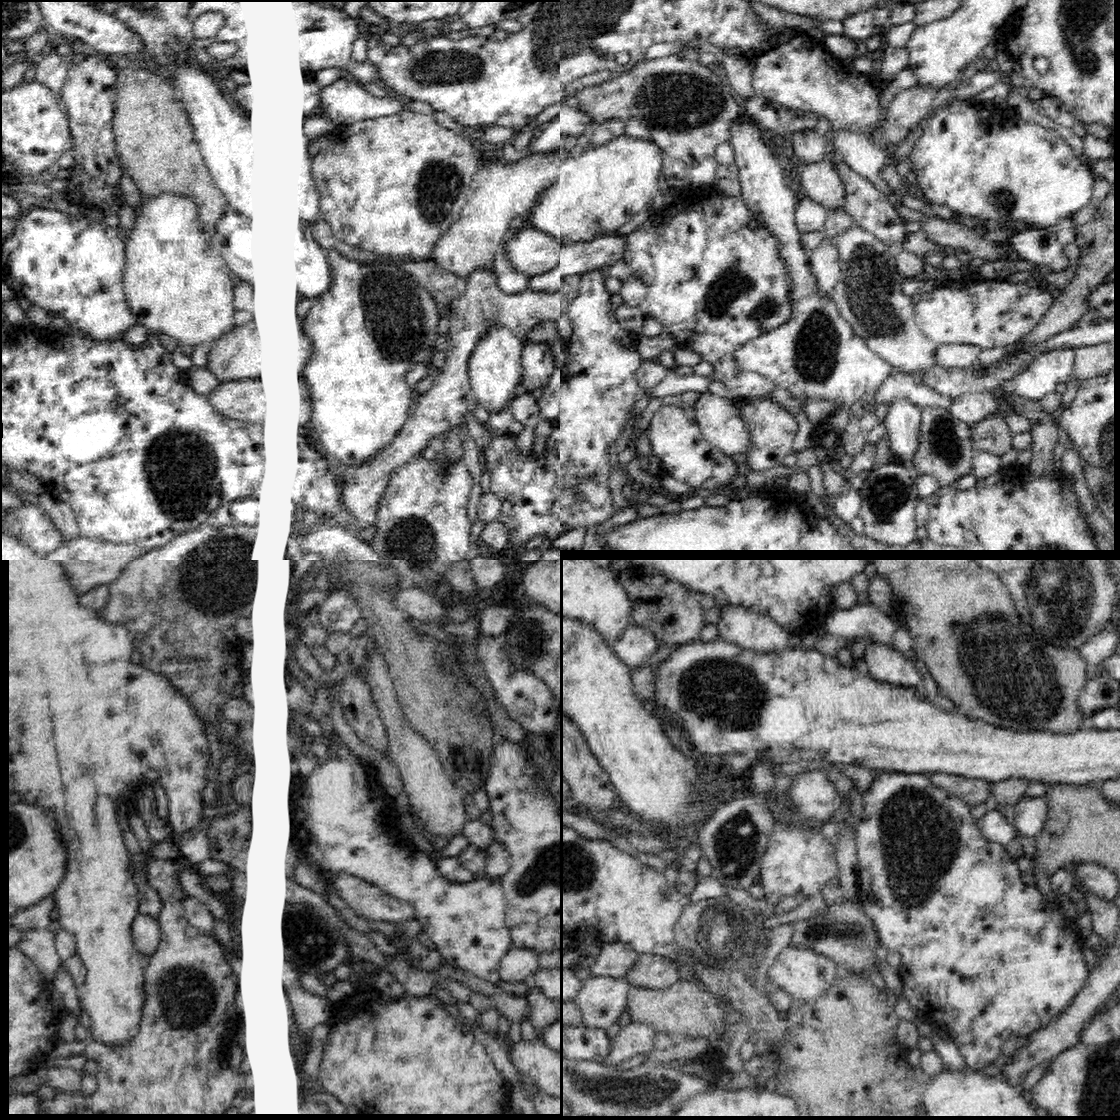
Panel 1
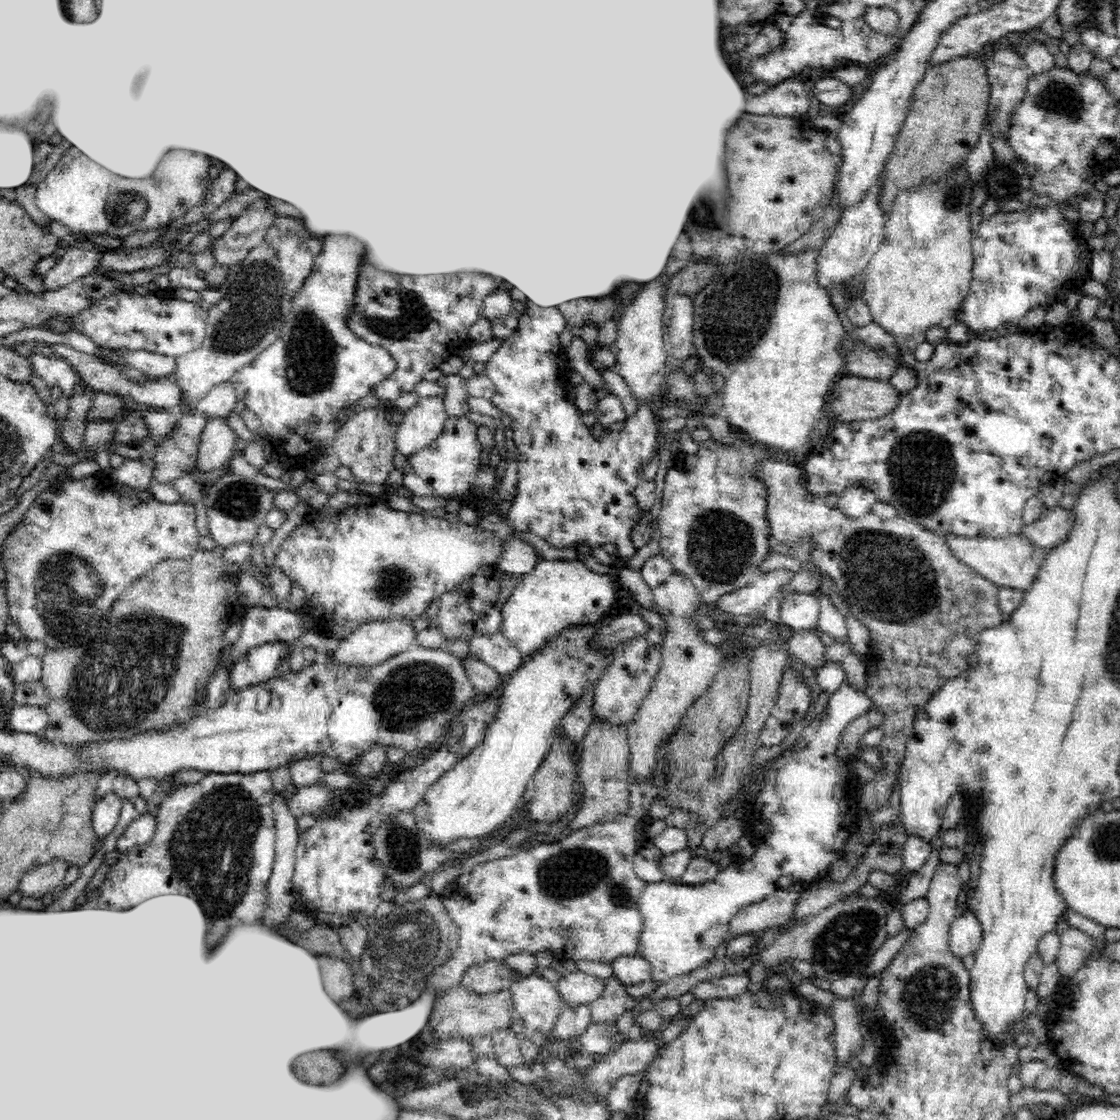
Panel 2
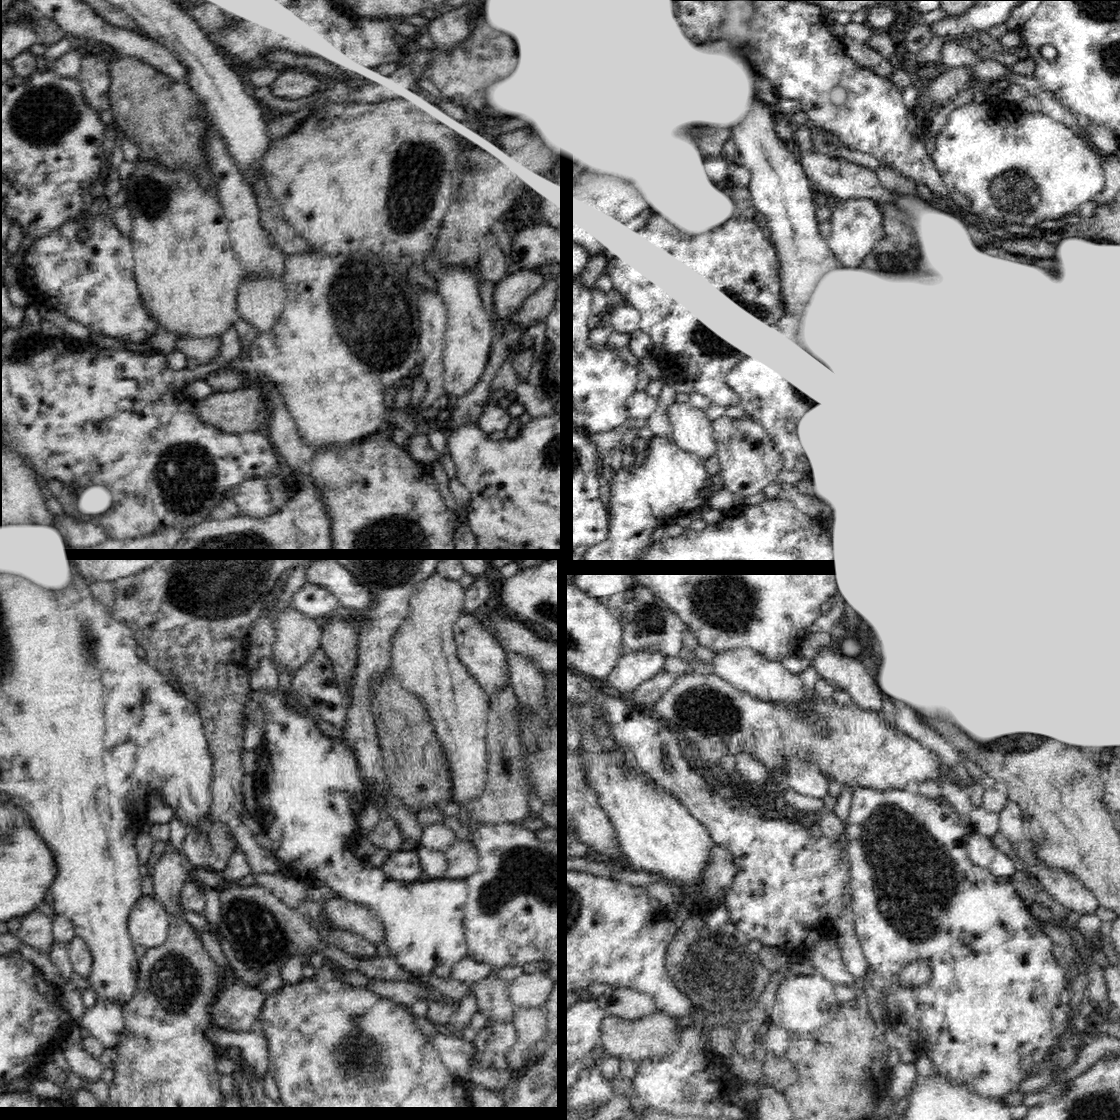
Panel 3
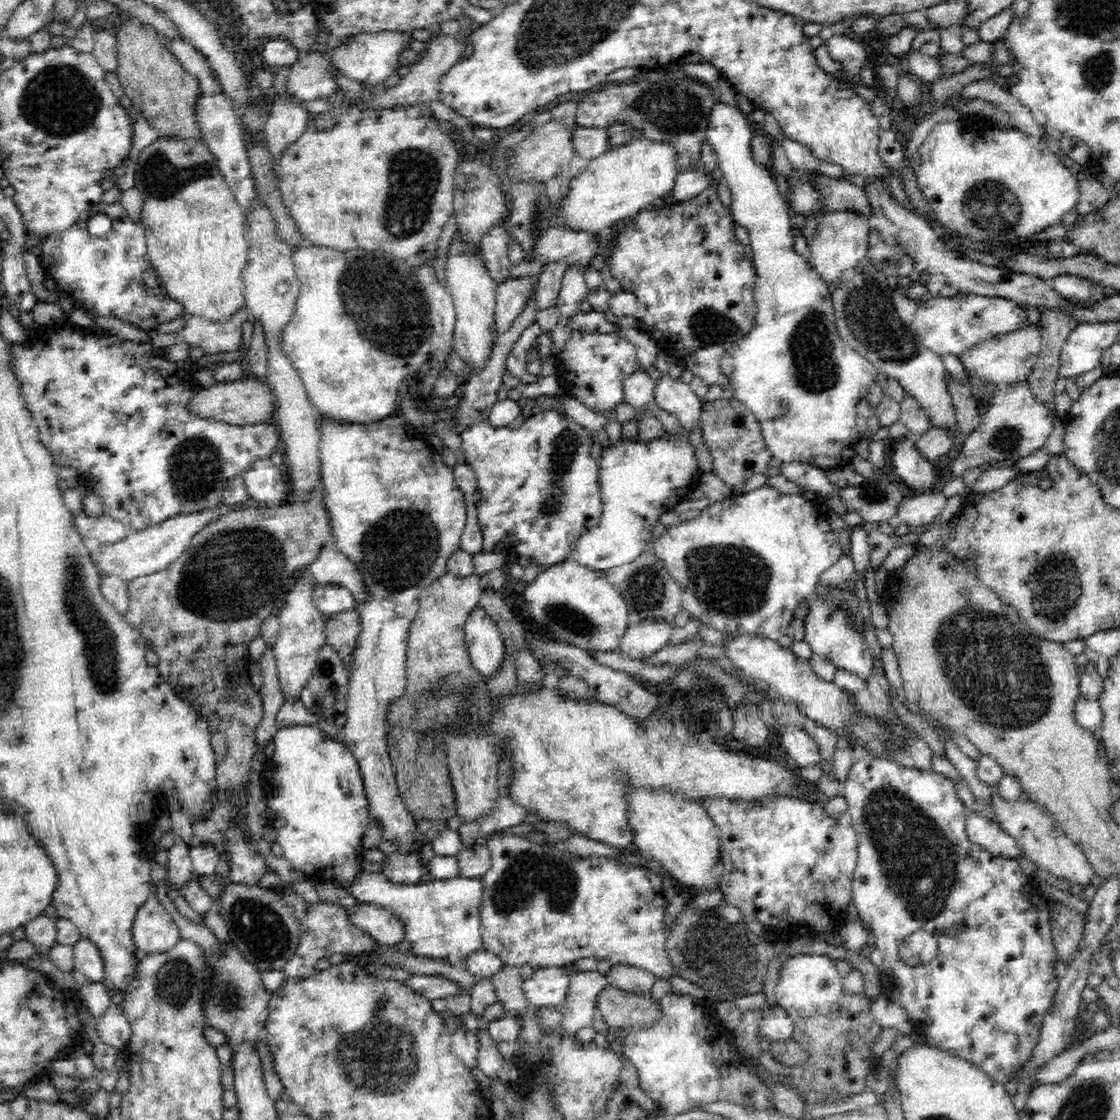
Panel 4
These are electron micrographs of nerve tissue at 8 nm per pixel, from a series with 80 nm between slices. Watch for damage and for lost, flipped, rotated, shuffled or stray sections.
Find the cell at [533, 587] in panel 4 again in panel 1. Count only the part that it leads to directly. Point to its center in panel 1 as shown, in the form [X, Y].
[572, 588]

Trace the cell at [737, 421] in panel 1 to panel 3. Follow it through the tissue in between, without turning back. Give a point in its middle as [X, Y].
[693, 433]

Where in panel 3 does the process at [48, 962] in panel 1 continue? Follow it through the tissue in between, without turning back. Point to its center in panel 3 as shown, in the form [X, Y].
[37, 930]

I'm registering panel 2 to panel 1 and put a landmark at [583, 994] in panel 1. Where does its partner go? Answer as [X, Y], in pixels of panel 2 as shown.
[556, 998]

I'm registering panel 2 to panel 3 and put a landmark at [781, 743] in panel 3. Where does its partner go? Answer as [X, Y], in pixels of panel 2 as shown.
[340, 721]

